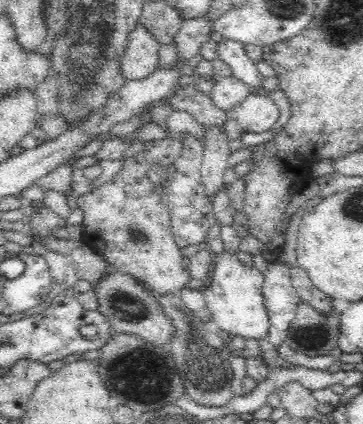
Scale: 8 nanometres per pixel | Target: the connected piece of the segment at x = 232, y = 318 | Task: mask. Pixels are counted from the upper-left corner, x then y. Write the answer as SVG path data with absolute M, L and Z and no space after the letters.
M230 246L228 252L218 252L214 257L213 264L214 271L212 272L212 277L207 281L202 291L206 304L209 310L211 310L214 329L220 329L223 332L227 332L233 336L241 336L244 339L256 339L259 341L266 338L270 321L263 297L264 272L258 270L254 264L250 268L244 266L240 262L237 252L234 252L234 246Z

